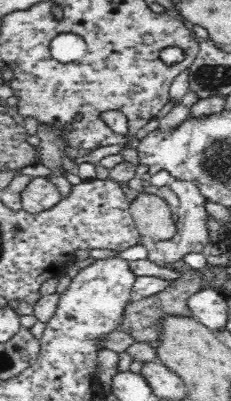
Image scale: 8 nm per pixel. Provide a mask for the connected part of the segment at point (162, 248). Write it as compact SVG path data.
M171 179L168 185L174 190L174 193L178 195L180 200L180 205L177 209L179 222L176 224L177 233L175 237L172 237L171 241L158 242L155 248L148 250L148 261L158 265L158 267L172 267L186 253L204 253L203 246L210 240L206 229L206 219L208 219L208 213L204 208L206 199L203 197L197 182Z

